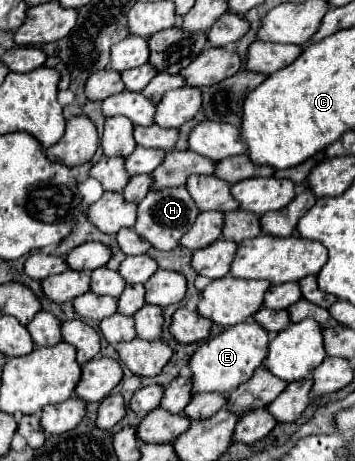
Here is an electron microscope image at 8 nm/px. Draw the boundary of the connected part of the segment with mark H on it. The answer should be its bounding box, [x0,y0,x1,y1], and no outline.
[135,187,199,251]

